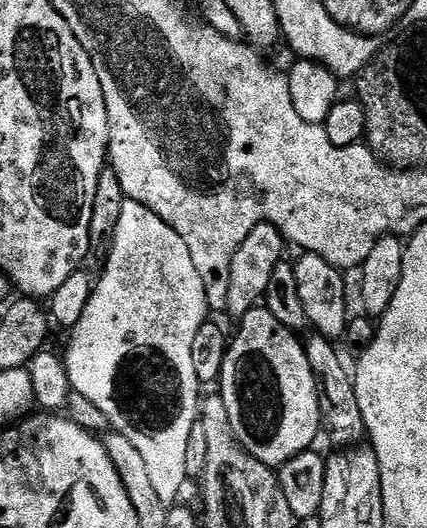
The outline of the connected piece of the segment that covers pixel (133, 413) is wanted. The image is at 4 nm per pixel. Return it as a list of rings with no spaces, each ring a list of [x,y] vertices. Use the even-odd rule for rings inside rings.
[[[125,199],[122,205],[122,217],[118,217],[118,229],[112,242],[112,252],[108,254],[108,262],[104,264],[95,280],[92,296],[86,305],[86,313],[82,313],[82,321],[78,321],[78,325],[70,331],[72,340],[68,343],[68,355],[66,354],[68,376],[72,382],[72,390],[82,393],[86,401],[98,405],[98,409],[106,413],[111,430],[126,437],[132,442],[134,449],[138,449],[138,454],[143,458],[150,482],[154,484],[158,498],[169,505],[179,500],[176,498],[179,497],[180,490],[183,489],[184,483],[189,482],[186,473],[186,444],[190,442],[190,429],[194,429],[194,425],[198,422],[202,402],[202,394],[200,395],[202,384],[198,381],[198,373],[194,373],[194,337],[198,334],[198,329],[202,329],[202,325],[209,322],[209,319],[210,308],[206,301],[206,285],[202,285],[202,277],[198,277],[198,269],[194,269],[194,261],[190,261],[190,249],[186,249],[186,241],[182,241],[182,237],[178,237],[175,229],[166,225],[166,221],[158,217],[158,213],[146,209],[146,205],[138,201]]]

